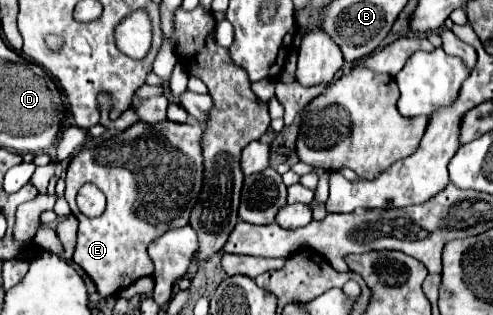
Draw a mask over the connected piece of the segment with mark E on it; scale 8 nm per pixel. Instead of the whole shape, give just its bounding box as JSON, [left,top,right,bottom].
[65,122,203,296]

